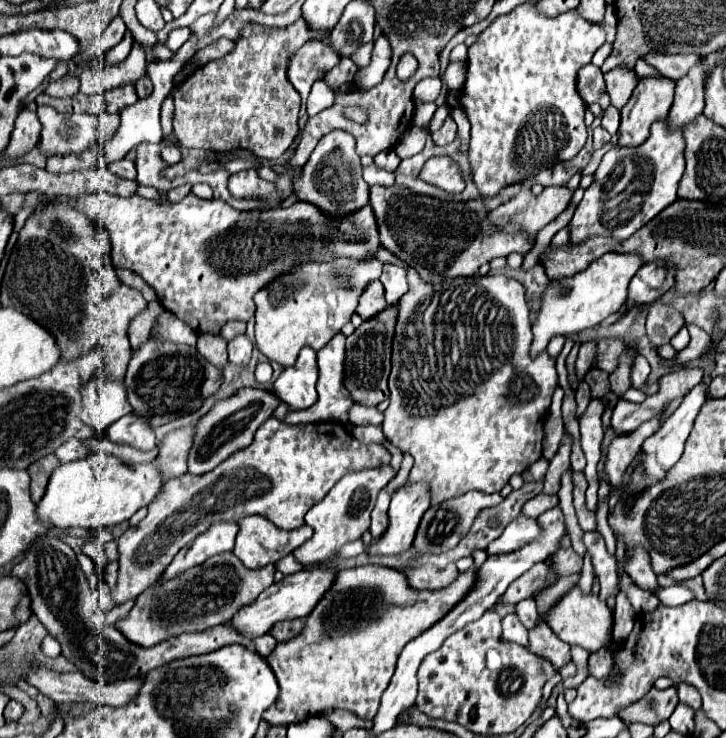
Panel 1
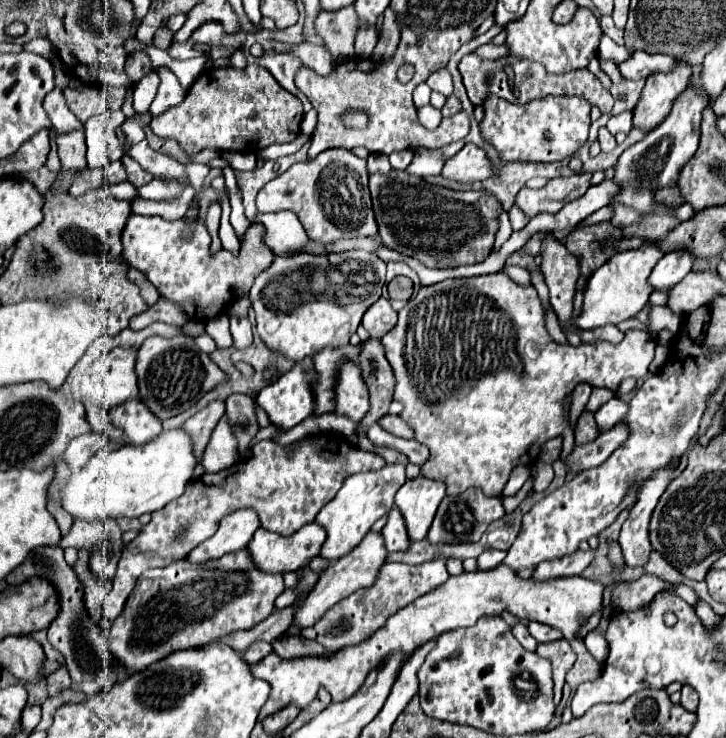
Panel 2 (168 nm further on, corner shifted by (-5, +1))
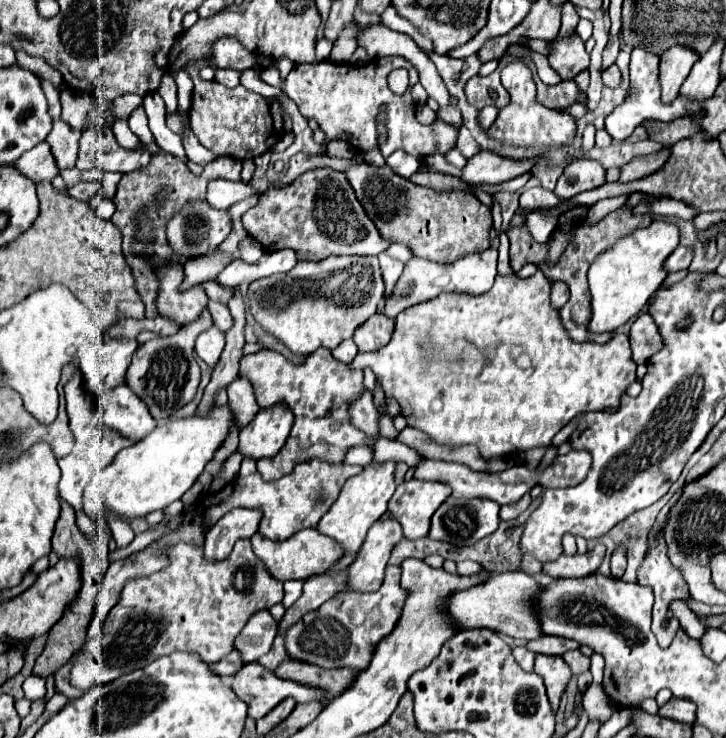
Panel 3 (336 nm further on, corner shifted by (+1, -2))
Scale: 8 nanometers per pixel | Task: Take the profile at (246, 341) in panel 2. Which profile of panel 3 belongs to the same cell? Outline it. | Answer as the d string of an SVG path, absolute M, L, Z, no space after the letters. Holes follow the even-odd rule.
M209 300L209 302L207 302L207 310L209 310L211 318L213 318L213 326L217 326L217 328L223 330L223 332L227 332L227 330L231 328L233 318L231 318L231 314L229 314L229 310L227 310L225 304L219 304L219 302Z

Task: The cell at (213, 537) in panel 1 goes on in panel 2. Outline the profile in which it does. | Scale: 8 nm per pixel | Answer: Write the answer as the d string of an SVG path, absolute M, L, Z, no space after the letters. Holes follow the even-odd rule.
M239 509L231 515L223 517L217 533L203 541L203 545L197 545L189 555L187 561L191 563L205 563L215 557L223 557L225 553L243 549L253 533L259 527L259 517L251 509Z

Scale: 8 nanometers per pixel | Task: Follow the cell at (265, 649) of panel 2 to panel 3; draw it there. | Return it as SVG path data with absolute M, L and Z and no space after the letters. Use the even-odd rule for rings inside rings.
M233 650L229 656L225 656L223 660L215 662L211 666L213 666L213 672L217 672L217 676L233 676L243 666L243 662L241 662L239 652Z

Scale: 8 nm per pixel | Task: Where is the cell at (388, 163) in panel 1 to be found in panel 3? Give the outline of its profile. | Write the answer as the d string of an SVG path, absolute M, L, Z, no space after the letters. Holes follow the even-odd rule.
M401 150L393 152L387 158L387 164L393 168L393 172L397 172L403 178L409 178L411 174L415 174L421 168L421 160L417 160L415 156L409 156L407 152L401 152Z

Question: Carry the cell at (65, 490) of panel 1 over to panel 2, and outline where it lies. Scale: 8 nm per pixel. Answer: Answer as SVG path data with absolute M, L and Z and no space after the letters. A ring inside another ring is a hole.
M183 429L163 431L155 441L141 447L107 447L95 453L81 471L71 475L61 491L61 505L67 513L71 513L73 519L79 517L87 521L153 513L183 495L185 485L193 477L195 465L191 439Z

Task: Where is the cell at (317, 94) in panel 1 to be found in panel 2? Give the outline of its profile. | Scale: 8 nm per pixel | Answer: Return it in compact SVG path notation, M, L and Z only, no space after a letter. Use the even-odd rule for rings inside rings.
M311 109L311 111L307 111L305 113L305 117L303 117L303 121L301 121L301 131L305 133L305 135L311 135L313 133L313 129L315 129L315 125L317 125L318 114L315 113L315 109Z

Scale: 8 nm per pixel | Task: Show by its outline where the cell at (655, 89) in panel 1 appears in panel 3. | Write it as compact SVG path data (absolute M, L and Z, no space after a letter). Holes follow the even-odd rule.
M669 48L669 52L661 56L659 82L663 102L673 102L679 96L679 88L697 60L699 56L691 48Z

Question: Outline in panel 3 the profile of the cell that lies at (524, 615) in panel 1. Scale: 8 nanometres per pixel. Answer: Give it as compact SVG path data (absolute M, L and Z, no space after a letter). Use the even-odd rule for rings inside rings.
M541 636L537 640L531 640L527 644L529 650L535 654L547 654L547 656L563 656L567 650L579 650L581 644L567 640L567 638L557 638L557 636Z

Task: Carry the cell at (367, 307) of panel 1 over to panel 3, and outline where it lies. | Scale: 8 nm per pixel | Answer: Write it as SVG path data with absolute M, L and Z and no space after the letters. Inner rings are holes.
M383 314L371 316L363 326L357 328L353 336L359 352L375 352L377 348L383 348L385 344L389 344L393 334L393 324L395 322Z

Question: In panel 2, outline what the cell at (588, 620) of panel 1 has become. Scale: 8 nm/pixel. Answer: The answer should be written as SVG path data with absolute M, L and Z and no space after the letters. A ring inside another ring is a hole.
M497 565L489 571L473 571L449 577L441 587L421 595L413 603L393 613L383 627L379 627L359 645L343 647L329 657L297 657L295 661L283 661L277 653L271 653L263 661L251 665L251 673L271 685L271 695L259 713L259 721L287 705L297 705L299 709L305 709L315 699L321 687L331 693L333 701L349 699L363 685L371 669L379 667L387 655L411 653L425 641L445 631L469 627L479 617L501 615L501 611L505 609L509 609L519 619L535 619L539 623L559 629L567 641L579 639L581 621L587 621L591 615L603 609L603 589L603 583L585 577L559 577L543 583L533 583L529 579L523 581L505 565Z

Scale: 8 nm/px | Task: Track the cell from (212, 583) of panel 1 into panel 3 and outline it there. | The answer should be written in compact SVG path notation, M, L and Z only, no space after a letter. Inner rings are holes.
M239 540L229 554L227 560L213 562L203 556L203 546L193 544L175 544L173 548L165 548L165 554L169 556L169 566L161 572L153 572L143 578L131 578L125 582L121 590L119 602L111 608L101 636L95 640L89 640L85 648L81 650L79 658L73 660L69 670L69 682L75 688L81 688L83 692L91 690L93 686L109 684L111 680L129 674L131 670L137 670L137 666L145 666L159 656L183 650L183 652L195 652L199 654L205 664L213 664L221 658L225 658L233 650L233 640L239 636L243 626L247 624L249 616L271 608L273 604L283 600L283 582L275 580L265 564L253 554L249 540Z

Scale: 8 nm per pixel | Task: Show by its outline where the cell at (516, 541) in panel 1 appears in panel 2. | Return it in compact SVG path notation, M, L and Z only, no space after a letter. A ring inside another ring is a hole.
M485 549L477 561L479 561L479 569L493 569L497 567L505 557L505 551L495 551L495 549Z

